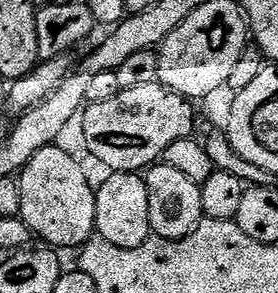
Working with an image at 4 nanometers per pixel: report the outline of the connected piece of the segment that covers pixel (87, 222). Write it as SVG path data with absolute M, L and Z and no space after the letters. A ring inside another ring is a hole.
M54 144L38 151L19 174L22 191L19 218L28 224L30 232L44 240L41 242L45 246L79 250L87 246L96 233L96 195L83 167L60 148Z

